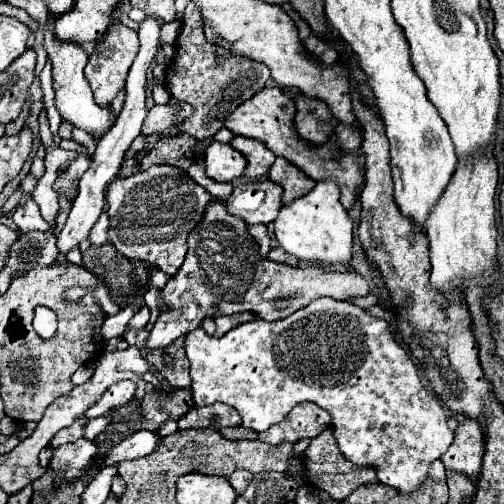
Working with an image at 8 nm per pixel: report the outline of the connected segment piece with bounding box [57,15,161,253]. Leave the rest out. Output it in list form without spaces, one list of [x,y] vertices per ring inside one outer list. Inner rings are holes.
[[[149,15],[145,21],[139,23],[139,43],[141,43],[141,49],[131,65],[131,71],[129,71],[129,77],[127,77],[127,85],[125,85],[125,103],[123,103],[123,111],[121,115],[117,117],[115,121],[115,127],[111,127],[111,131],[107,131],[101,141],[97,143],[97,151],[93,155],[93,161],[89,165],[89,169],[81,175],[79,179],[79,195],[77,199],[73,201],[73,209],[69,213],[69,219],[57,239],[57,249],[61,253],[69,253],[73,247],[77,247],[83,239],[89,237],[89,231],[91,227],[97,223],[99,215],[103,213],[103,205],[105,205],[105,189],[107,185],[115,179],[121,163],[123,163],[123,157],[125,157],[125,151],[129,149],[129,145],[133,143],[133,139],[137,135],[141,135],[141,125],[147,117],[147,107],[145,107],[145,83],[147,83],[147,71],[153,63],[153,57],[155,53],[159,51],[159,37],[161,37],[161,21],[153,15]]]

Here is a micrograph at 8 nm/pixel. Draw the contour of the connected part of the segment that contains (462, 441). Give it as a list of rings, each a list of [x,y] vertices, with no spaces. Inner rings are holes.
[[[463,417],[459,421],[459,427],[455,429],[455,439],[449,445],[447,453],[441,457],[447,469],[463,471],[471,481],[479,477],[481,461],[485,453],[483,445],[485,437],[481,431],[481,425],[475,419]]]

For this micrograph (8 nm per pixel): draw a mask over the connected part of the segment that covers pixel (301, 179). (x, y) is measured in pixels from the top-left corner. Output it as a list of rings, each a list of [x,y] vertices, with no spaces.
[[[277,157],[275,163],[271,165],[269,179],[279,183],[285,189],[283,203],[297,199],[299,195],[307,195],[307,191],[311,191],[311,187],[315,187],[315,181],[311,177],[307,177],[299,167],[295,167],[293,163],[289,163],[283,157]]]

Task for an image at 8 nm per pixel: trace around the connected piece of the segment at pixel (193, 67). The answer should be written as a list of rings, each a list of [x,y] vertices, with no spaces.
[[[195,3],[185,7],[183,25],[175,43],[175,57],[165,69],[165,89],[171,97],[185,101],[193,107],[193,113],[183,121],[179,133],[187,133],[195,139],[213,139],[215,131],[223,127],[223,121],[269,81],[269,69],[263,63],[239,57],[225,47],[217,47],[207,41],[203,33],[201,9]]]

